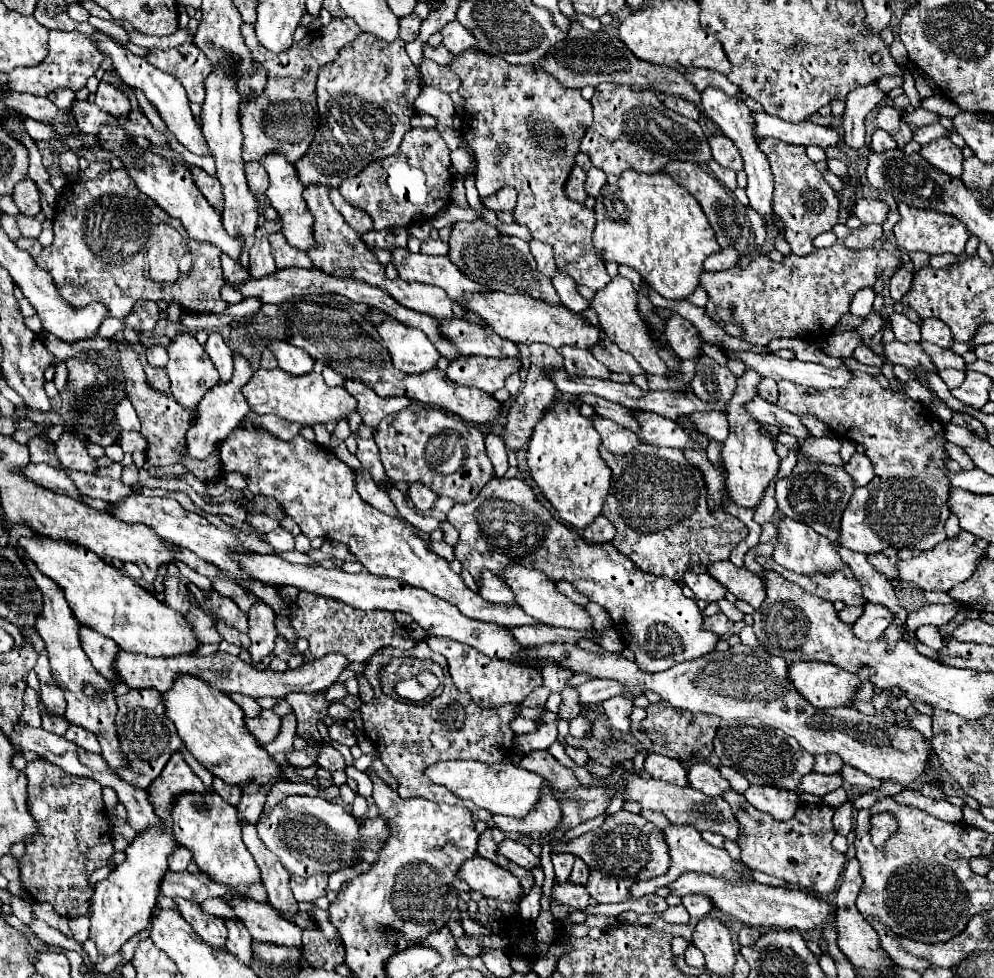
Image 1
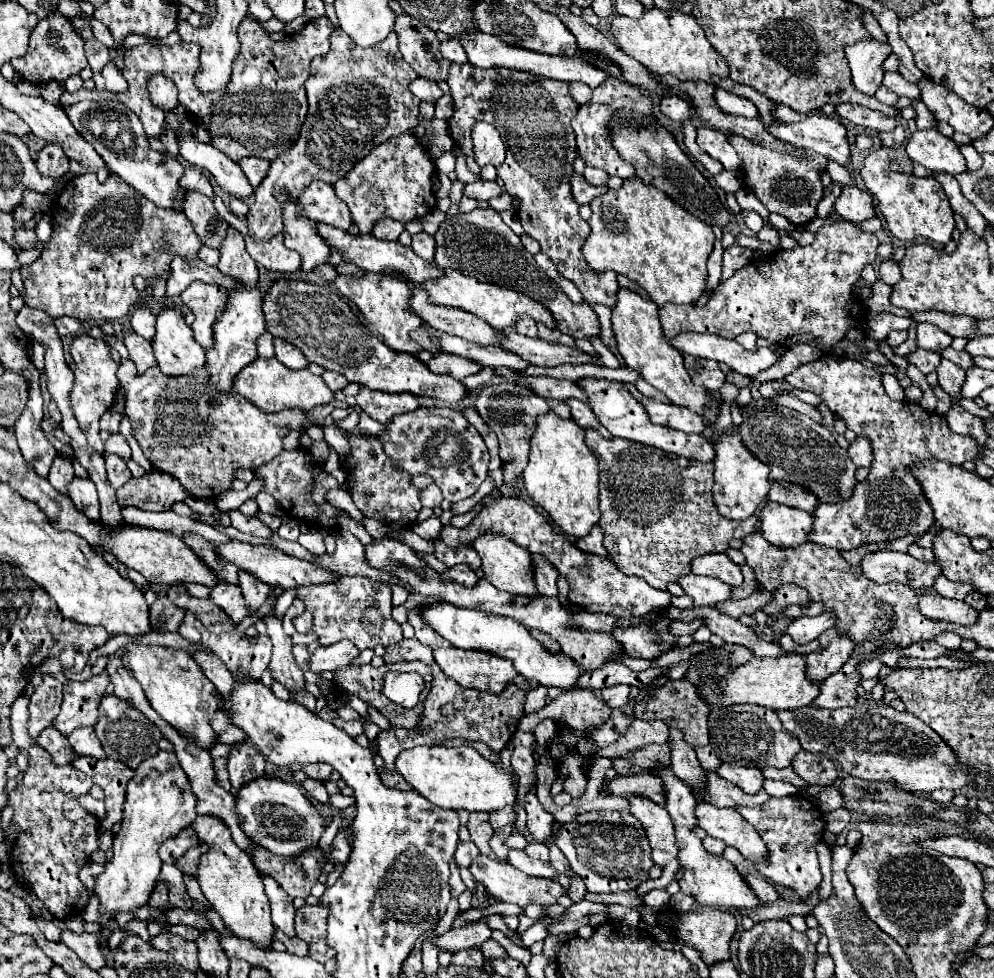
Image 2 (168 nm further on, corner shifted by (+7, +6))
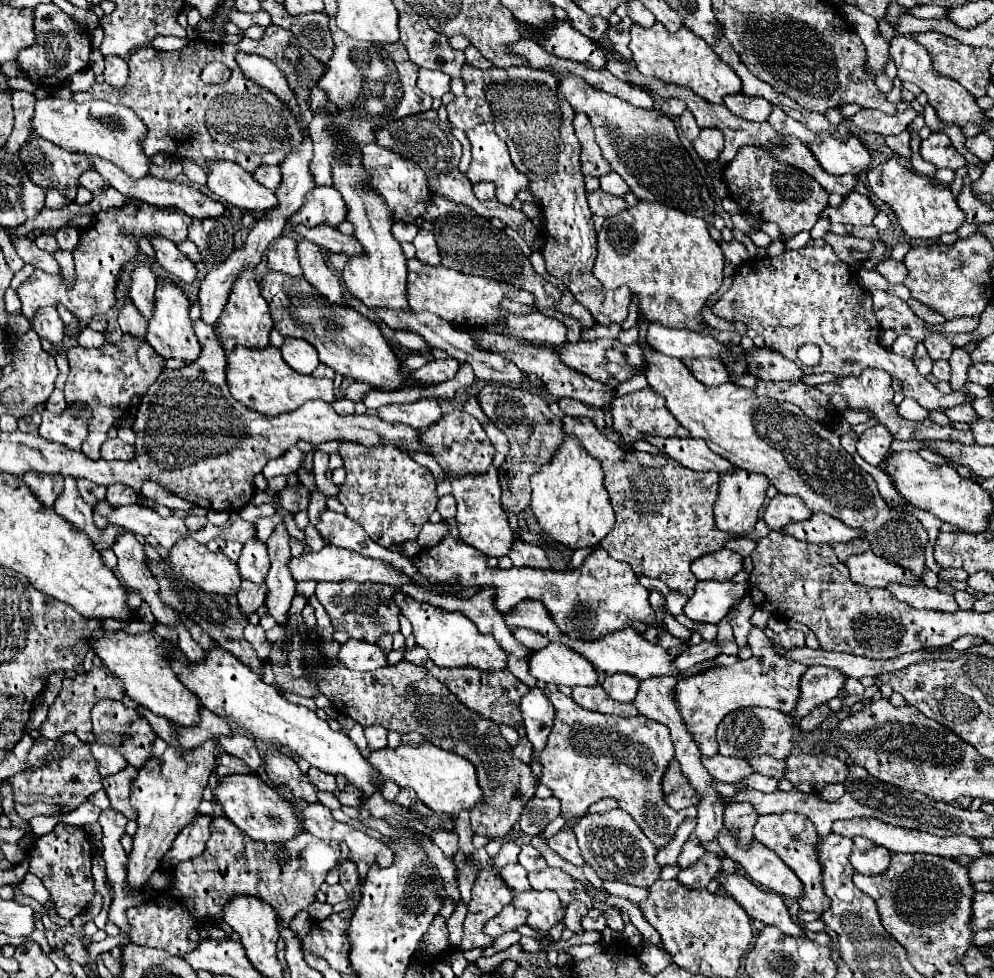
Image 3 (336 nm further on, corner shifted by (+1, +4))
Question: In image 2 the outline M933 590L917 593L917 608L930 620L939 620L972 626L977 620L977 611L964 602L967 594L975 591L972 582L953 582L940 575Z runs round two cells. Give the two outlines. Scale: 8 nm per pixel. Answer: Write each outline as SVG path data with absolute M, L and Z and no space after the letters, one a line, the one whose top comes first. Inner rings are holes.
M940 575L939 579L934 582L933 590L944 598L964 600L967 594L975 591L972 582L953 582L946 576Z
M929 591L917 593L917 608L930 620L939 620L972 626L977 620L977 611L964 600L944 598Z

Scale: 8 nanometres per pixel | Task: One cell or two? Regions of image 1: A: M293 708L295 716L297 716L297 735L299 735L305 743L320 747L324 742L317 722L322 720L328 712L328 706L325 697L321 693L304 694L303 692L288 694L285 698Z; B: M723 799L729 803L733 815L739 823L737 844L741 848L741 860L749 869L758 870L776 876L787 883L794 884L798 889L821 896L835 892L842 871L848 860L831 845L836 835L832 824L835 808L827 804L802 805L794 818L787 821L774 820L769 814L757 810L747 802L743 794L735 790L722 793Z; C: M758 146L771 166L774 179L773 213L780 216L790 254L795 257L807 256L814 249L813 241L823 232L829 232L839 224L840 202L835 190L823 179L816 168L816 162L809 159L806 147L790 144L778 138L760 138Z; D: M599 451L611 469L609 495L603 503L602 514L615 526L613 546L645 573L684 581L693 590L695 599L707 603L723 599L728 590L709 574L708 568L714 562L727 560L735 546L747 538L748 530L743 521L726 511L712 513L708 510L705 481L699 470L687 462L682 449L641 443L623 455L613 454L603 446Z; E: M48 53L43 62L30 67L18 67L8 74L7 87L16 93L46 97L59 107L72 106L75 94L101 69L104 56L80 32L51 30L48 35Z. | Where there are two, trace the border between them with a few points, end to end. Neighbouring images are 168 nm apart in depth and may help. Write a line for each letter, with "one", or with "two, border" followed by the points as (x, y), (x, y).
A: one
B: one
C: one
D: two, border (708, 571), (697, 573), (689, 570), (682, 577), (683, 580)
E: two, border (75, 93), (68, 88), (55, 88), (46, 97)

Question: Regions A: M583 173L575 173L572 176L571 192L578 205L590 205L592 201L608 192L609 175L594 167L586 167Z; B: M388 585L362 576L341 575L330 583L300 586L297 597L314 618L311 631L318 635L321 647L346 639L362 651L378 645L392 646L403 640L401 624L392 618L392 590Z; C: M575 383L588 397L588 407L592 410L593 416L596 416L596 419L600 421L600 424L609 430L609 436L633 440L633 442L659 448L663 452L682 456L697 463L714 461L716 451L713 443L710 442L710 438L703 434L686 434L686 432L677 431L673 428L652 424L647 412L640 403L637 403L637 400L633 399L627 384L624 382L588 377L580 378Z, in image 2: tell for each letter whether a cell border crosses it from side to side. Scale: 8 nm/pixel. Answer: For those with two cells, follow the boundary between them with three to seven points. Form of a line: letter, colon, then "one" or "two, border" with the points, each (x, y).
A: two, border (583, 174), (583, 177), (590, 184), (606, 186)
B: one
C: one

